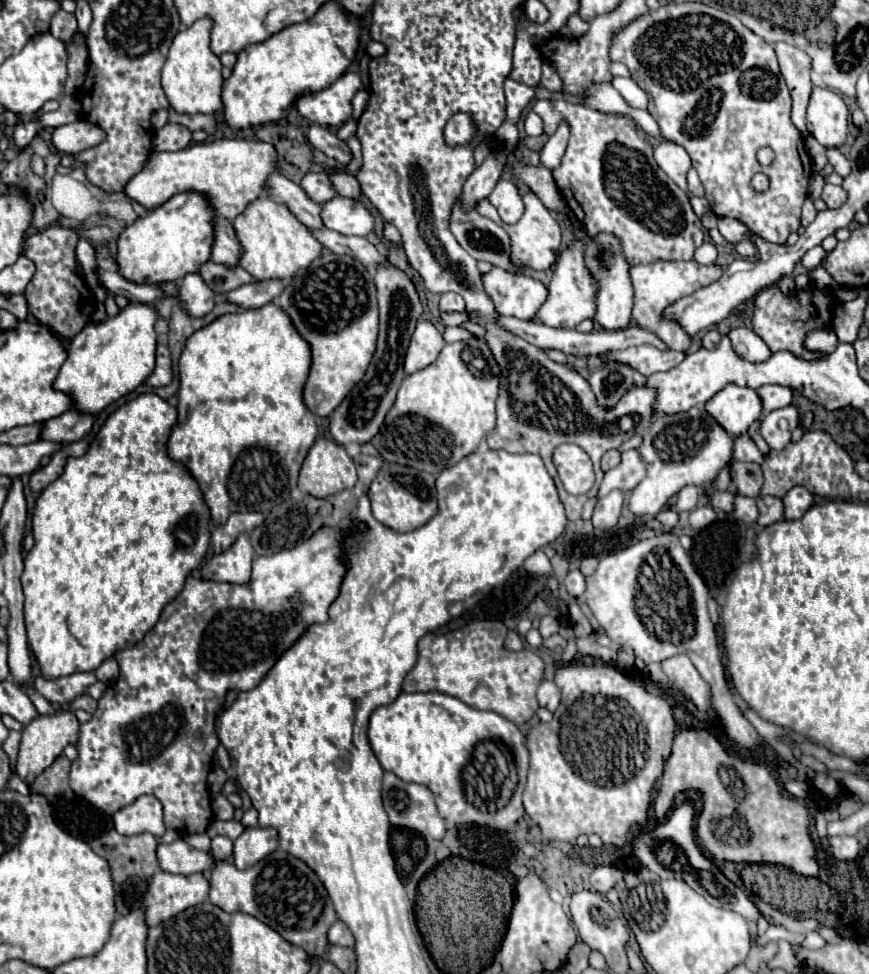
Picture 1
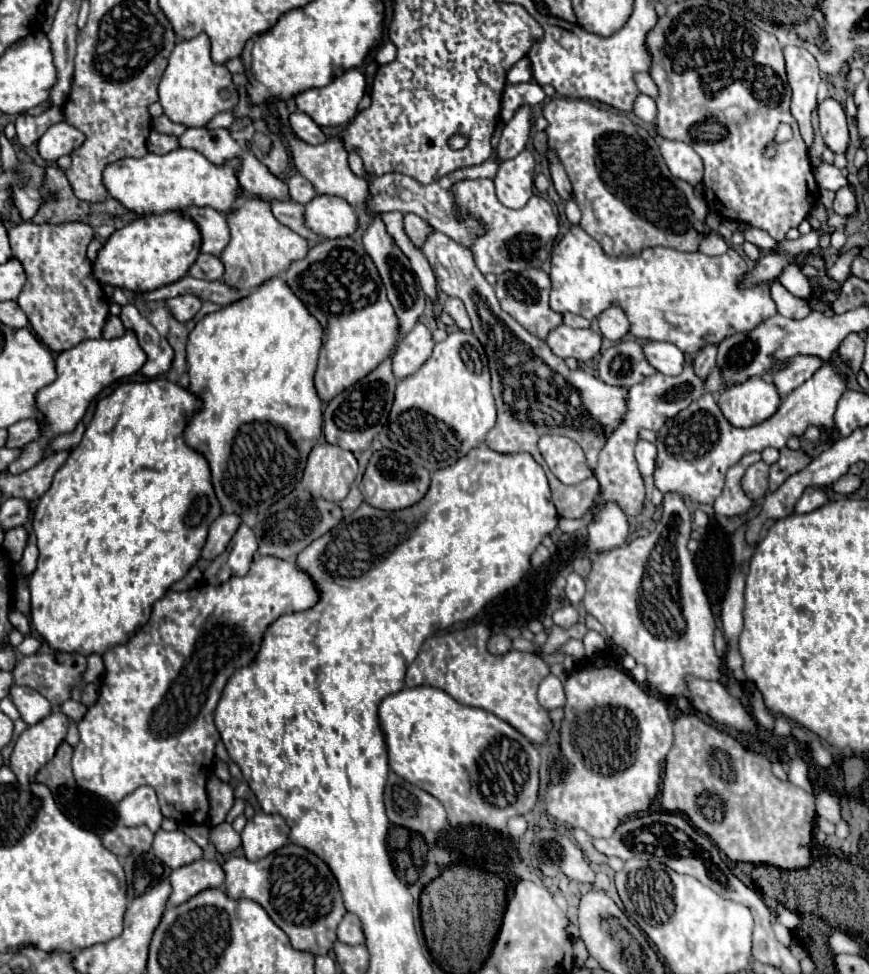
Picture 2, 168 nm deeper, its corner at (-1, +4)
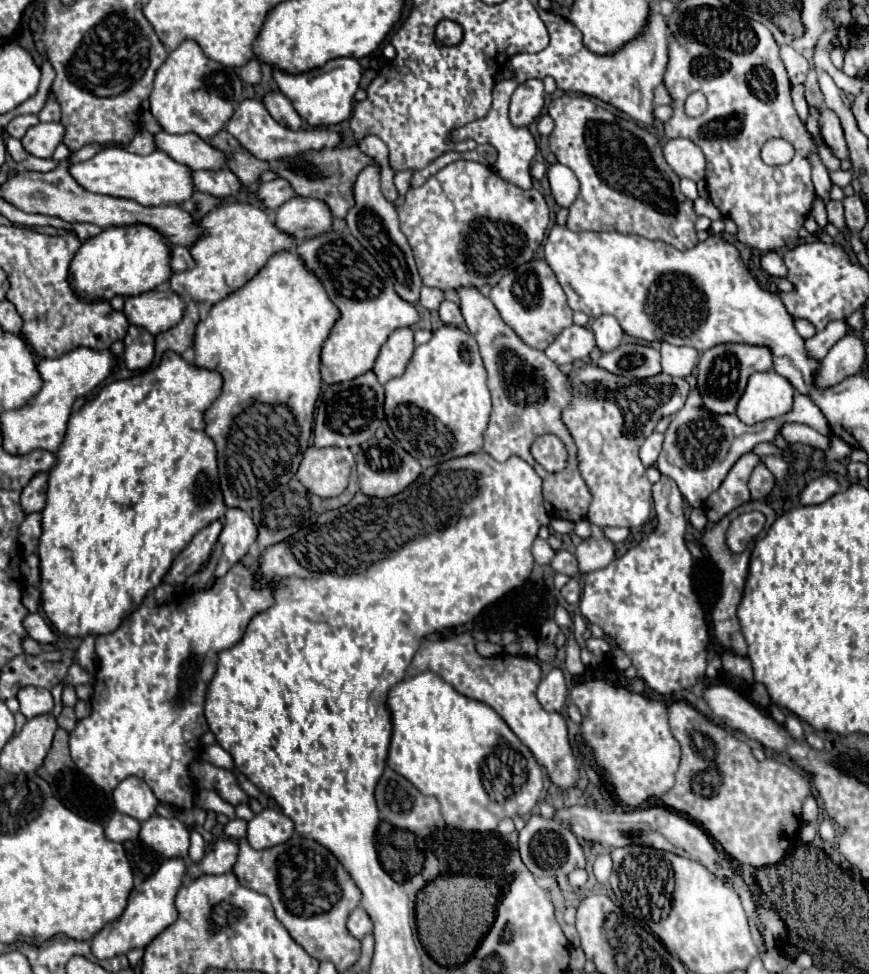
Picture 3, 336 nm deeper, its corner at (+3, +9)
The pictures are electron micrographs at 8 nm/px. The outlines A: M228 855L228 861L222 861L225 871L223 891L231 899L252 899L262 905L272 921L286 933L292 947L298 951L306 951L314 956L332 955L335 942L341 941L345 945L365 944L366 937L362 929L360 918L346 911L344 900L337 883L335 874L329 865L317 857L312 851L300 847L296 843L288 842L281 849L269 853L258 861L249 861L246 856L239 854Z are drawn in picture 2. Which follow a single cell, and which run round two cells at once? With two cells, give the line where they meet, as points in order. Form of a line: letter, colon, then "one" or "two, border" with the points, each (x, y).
A: two, border (347, 912), (336, 927), (338, 939)

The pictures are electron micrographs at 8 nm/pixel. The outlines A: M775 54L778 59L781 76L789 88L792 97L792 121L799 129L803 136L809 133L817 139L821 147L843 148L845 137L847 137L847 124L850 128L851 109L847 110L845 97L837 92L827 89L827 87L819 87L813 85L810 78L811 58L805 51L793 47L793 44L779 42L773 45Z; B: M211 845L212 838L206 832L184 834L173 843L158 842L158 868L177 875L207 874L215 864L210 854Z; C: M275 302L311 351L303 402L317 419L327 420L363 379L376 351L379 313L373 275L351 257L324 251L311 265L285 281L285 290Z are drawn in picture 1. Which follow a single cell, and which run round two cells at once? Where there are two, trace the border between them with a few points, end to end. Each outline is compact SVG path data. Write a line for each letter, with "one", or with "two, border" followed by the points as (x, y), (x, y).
A: two, border (814, 85), (811, 88), (805, 110), (805, 125), (808, 133)
B: two, border (182, 836), (188, 844), (209, 852)
C: one

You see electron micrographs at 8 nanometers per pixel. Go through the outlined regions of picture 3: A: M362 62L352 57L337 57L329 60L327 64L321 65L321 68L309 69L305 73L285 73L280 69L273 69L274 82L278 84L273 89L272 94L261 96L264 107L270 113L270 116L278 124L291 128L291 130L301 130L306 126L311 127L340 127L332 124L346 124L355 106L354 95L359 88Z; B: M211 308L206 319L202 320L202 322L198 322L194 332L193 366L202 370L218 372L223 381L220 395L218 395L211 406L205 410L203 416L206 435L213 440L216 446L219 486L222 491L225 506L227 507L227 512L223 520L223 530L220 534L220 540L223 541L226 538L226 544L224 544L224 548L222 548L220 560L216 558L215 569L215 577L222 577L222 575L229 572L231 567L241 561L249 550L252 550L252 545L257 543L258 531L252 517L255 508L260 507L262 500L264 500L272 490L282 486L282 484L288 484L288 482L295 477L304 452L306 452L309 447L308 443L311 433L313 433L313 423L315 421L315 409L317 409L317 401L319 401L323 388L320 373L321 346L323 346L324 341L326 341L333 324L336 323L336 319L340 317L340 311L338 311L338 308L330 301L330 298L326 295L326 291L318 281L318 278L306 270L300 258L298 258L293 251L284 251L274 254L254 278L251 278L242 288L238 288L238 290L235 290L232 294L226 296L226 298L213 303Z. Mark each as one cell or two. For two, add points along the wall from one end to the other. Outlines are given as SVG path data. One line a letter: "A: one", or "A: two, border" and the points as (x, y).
A: two, border (275, 89), (291, 103), (304, 124)
B: two, border (227, 509), (229, 507), (239, 507), (251, 514)

